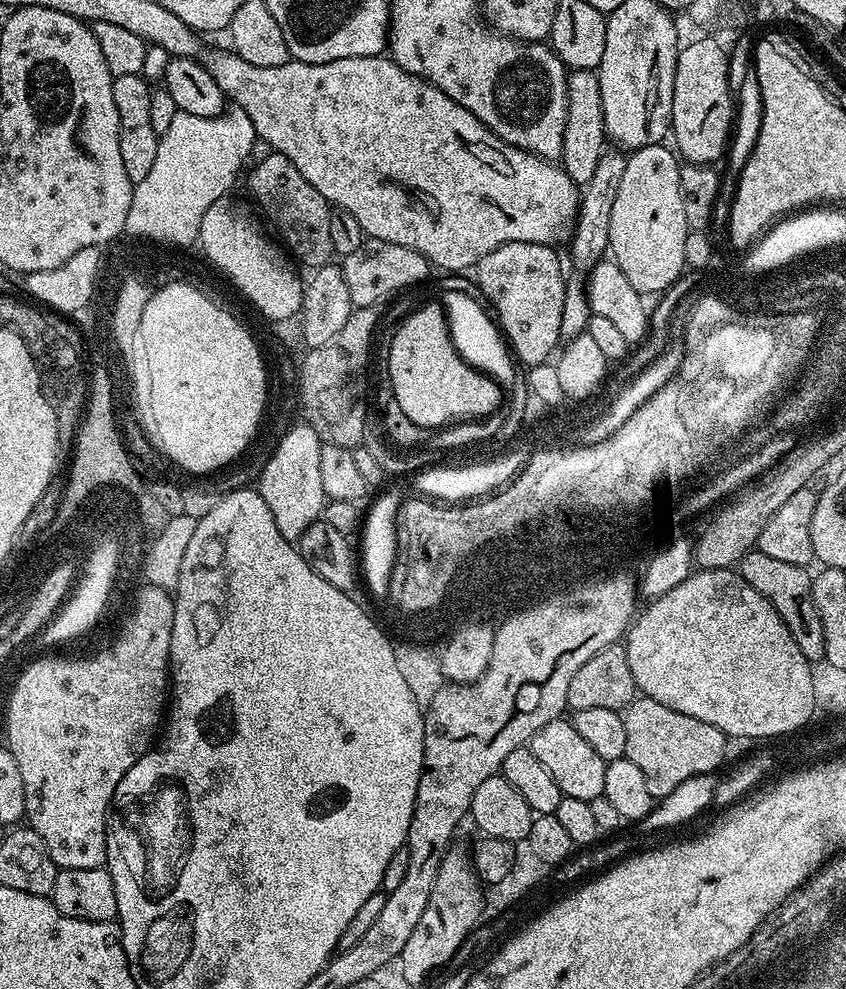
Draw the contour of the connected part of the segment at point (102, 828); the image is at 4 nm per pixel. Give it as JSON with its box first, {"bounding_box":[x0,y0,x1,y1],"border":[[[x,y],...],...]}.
{"bounding_box":[6,586,176,870],"border":[[[144,586],[136,596],[136,605],[128,612],[128,617],[120,624],[120,633],[112,640],[112,648],[104,648],[93,656],[44,656],[33,664],[24,668],[24,673],[16,680],[12,693],[8,696],[8,740],[6,747],[14,754],[18,761],[18,771],[22,773],[22,786],[26,790],[26,817],[27,827],[34,829],[38,838],[46,842],[46,851],[50,858],[54,858],[57,869],[73,868],[74,870],[94,870],[105,867],[108,855],[106,854],[106,830],[108,829],[108,810],[112,807],[114,790],[118,790],[118,782],[126,778],[126,770],[138,762],[153,747],[158,733],[162,728],[162,721],[166,716],[166,701],[170,696],[170,634],[174,626],[174,606],[176,605],[173,593],[165,588]]]}

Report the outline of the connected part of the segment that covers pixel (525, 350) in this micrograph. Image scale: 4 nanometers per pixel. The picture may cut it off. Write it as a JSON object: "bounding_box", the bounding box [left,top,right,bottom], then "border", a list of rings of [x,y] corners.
{"bounding_box":[474,242,566,366],"border":[[[510,242],[506,246],[498,246],[498,250],[490,250],[490,254],[483,256],[474,269],[481,292],[479,295],[488,304],[492,303],[491,311],[512,356],[524,366],[543,365],[543,360],[552,351],[555,353],[561,343],[566,272],[560,269],[556,251],[555,247],[547,244]]]}

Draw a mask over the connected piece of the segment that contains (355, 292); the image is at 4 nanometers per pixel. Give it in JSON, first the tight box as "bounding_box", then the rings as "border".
{"bounding_box":[342,239,430,307],"border":[[[365,239],[354,254],[343,257],[342,267],[346,286],[350,286],[350,298],[355,307],[368,307],[376,300],[390,297],[391,292],[400,292],[411,284],[420,284],[430,273],[428,259],[406,246],[394,246],[394,242]]]}

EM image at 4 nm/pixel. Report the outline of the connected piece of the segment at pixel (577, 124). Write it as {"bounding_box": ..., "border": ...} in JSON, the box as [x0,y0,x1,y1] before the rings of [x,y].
{"bounding_box":[558,70,606,186],"border":[[[572,70],[568,73],[568,89],[566,90],[566,130],[562,150],[558,157],[564,173],[577,186],[590,182],[598,166],[598,158],[606,150],[604,119],[602,118],[602,90],[599,75],[593,70]]]}

